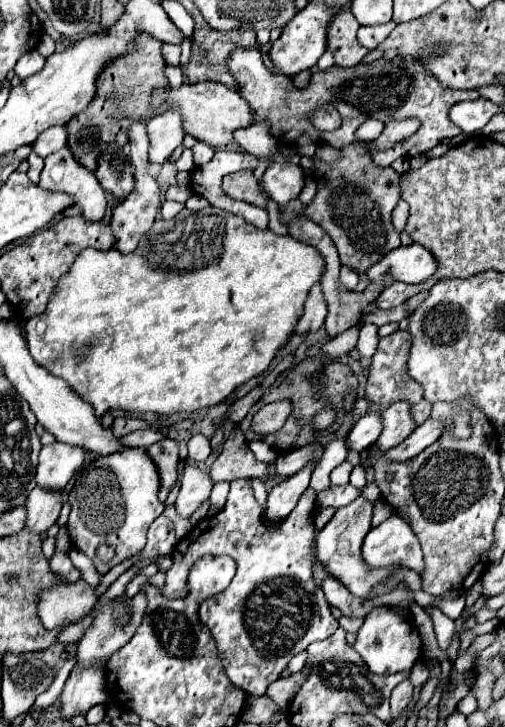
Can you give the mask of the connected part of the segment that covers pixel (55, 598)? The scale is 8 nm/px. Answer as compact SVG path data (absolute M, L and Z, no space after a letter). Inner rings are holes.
M136 556L114 566L108 574L102 576L102 582L98 588L92 588L84 580L78 580L72 586L60 584L60 586L54 586L50 590L44 590L44 594L40 592L38 614L40 614L42 624L48 630L52 630L52 628L62 626L64 622L78 622L82 616L86 616L92 610L92 606L96 604L96 598L100 594L104 594L106 588L122 572L126 572L134 562L136 562Z

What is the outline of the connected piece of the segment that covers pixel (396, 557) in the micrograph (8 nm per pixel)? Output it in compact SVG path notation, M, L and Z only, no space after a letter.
M392 514L380 526L372 528L364 538L362 556L370 566L400 564L418 574L424 572L424 556L416 534L408 522Z

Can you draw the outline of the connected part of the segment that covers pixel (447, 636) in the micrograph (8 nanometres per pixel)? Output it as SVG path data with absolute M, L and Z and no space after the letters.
M437 607L431 608L431 619L434 624L438 645L440 649L446 651L451 640L456 634L455 623L453 620L444 615Z

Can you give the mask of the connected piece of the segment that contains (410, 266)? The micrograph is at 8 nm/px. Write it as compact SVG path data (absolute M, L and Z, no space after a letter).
M410 244L388 252L378 264L368 270L368 278L370 282L376 282L390 270L398 282L418 284L428 280L436 272L436 266L438 262L432 258L430 250L424 250L420 244Z

